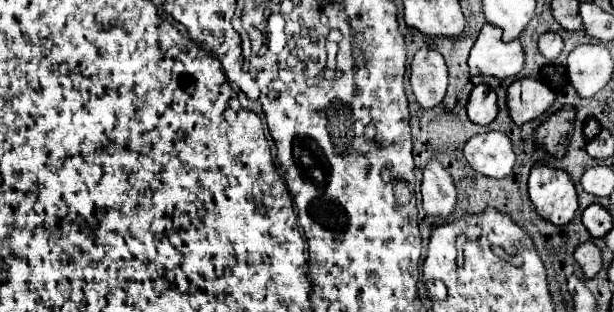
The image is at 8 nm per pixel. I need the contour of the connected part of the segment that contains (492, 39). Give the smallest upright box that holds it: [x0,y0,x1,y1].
[468,25,524,79]

